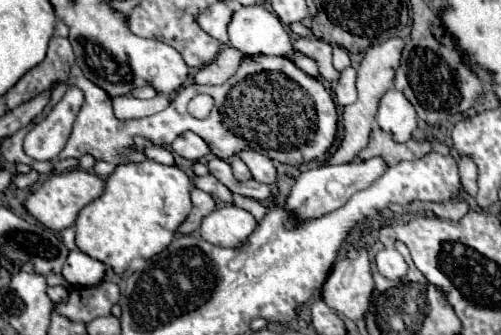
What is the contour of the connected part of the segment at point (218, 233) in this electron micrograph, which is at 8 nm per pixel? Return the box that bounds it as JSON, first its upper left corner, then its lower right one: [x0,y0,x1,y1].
[200,205,256,247]

